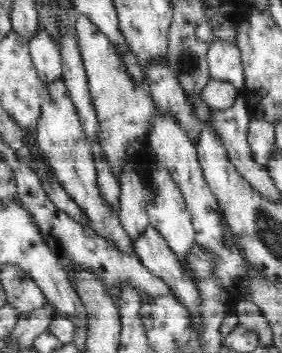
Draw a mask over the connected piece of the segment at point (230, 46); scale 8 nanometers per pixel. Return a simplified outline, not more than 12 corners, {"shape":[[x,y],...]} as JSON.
{"shape":[[213,39],[206,59],[211,80],[244,89],[237,41]]}

